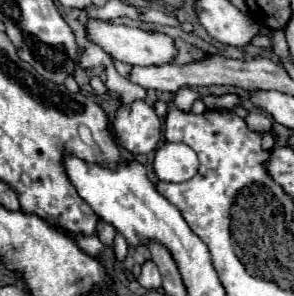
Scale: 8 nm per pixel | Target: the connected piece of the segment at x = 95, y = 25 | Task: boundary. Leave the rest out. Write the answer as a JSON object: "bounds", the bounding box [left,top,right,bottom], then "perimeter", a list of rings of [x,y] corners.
{"bounds":[86,20,176,66],"perimeter":[[[90,20],[86,24],[86,40],[98,44],[114,60],[122,60],[122,62],[128,62],[132,66],[168,64],[176,56],[174,40],[166,34],[150,34],[146,30],[140,30],[140,28],[130,28],[130,26],[102,22],[102,20]]]}

